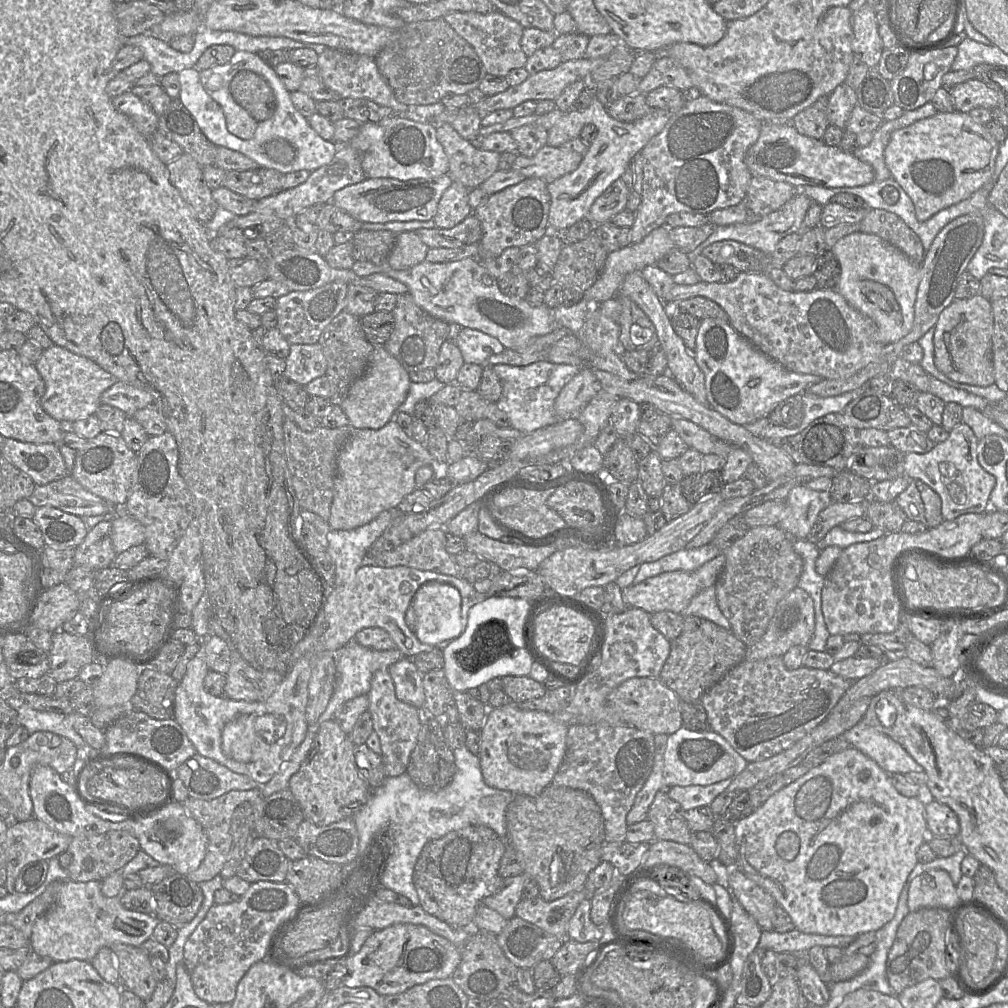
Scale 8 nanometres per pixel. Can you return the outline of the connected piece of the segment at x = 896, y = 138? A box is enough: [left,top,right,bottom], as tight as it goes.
[884,112,1000,222]

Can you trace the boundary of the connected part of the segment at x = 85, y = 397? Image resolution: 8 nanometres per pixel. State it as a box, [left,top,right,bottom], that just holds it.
[35,344,118,426]

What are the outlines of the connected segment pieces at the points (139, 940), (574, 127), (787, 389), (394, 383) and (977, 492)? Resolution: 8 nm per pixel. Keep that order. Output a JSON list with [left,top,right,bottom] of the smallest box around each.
[[30,880,160,962],[547,96,676,232],[693,319,824,426],[340,345,410,429],[903,423,996,520]]

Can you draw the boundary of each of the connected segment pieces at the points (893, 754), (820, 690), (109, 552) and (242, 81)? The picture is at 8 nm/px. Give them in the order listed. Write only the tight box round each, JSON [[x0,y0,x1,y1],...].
[[842,721,924,774],[700,656,853,763],[74,517,117,570],[229,70,277,122]]

